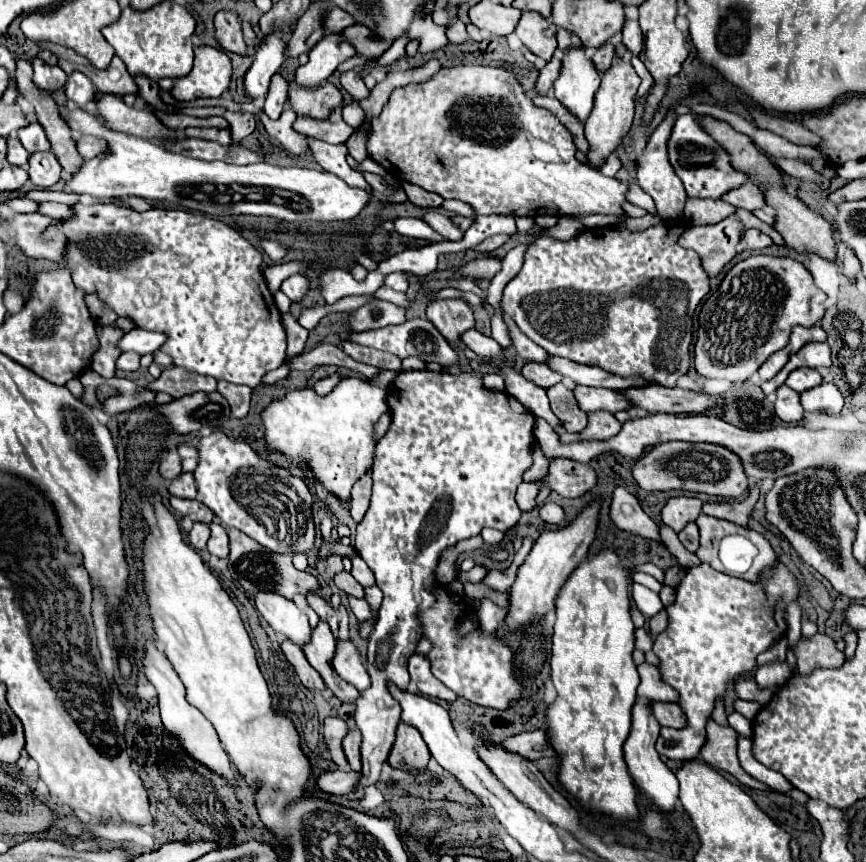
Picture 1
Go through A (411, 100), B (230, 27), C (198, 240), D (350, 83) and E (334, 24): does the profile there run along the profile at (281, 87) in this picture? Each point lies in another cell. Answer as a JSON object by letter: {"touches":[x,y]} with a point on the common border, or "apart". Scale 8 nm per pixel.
{"A":"apart","B":"apart","C":"apart","D":"apart","E":"apart"}

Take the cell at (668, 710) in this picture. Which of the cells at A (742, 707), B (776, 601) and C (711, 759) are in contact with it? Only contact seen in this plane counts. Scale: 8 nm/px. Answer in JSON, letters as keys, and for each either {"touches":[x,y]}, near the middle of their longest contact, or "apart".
{"A":"apart","B":{"touches":[682,717]},"C":"apart"}

